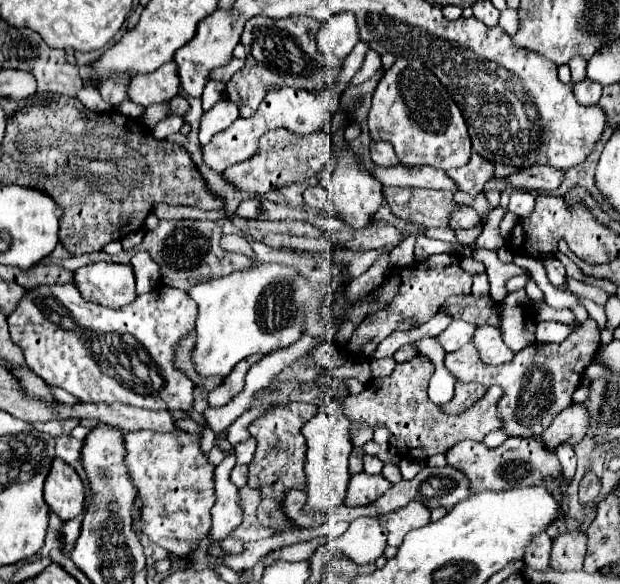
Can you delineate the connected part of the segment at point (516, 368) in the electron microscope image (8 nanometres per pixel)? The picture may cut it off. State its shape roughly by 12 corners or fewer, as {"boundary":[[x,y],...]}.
{"boundary":[[599,329],[483,365],[471,343],[445,355],[457,379],[499,385],[507,437],[539,437],[595,363]]}

